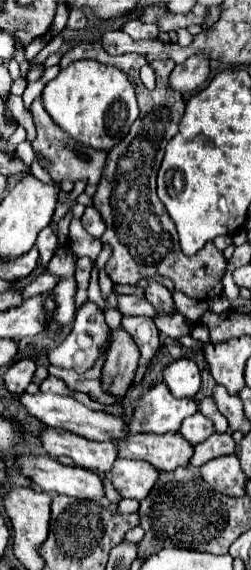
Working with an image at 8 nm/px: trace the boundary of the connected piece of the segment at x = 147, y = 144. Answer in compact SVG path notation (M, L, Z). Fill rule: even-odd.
M81 42L63 56L59 66L67 68L71 62L77 62L83 58L91 58L123 70L129 76L131 84L135 86L139 110L141 110L139 118L129 130L129 138L123 138L123 142L119 142L109 152L103 178L93 196L93 206L99 210L99 214L107 224L107 230L101 236L101 242L113 248L111 258L107 262L111 266L105 266L105 272L115 284L137 284L143 278L165 276L173 282L175 290L195 300L209 300L209 298L221 296L223 294L221 280L227 272L227 260L223 256L223 250L219 250L213 242L209 242L209 256L185 256L179 246L179 234L175 230L175 222L171 222L155 190L157 170L161 166L165 146L177 134L177 126L185 110L183 96L173 92L167 82L171 70L175 68L175 62L147 60L147 56L135 54L135 52L129 52L123 56L111 56L103 50L101 42ZM145 64L149 64L157 74L155 90L147 90L139 78L139 70Z

